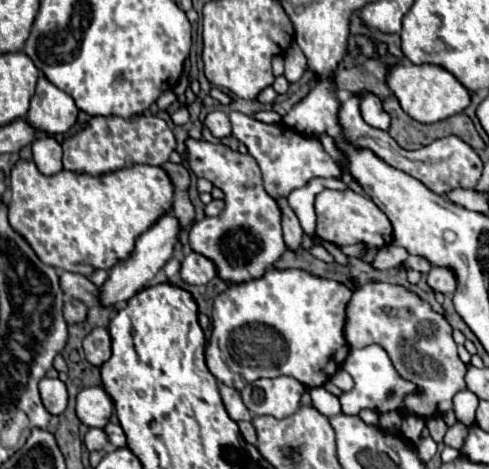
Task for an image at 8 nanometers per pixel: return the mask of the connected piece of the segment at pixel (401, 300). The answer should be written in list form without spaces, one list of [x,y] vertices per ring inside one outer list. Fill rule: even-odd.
[[[368,281],[358,287],[346,307],[346,341],[352,348],[363,348],[371,344],[384,347],[390,355],[396,371],[404,379],[414,379],[422,387],[422,395],[410,395],[410,411],[416,415],[444,415],[452,409],[452,397],[466,389],[462,371],[466,365],[456,353],[456,343],[452,339],[452,327],[444,315],[432,311],[432,307],[422,301],[414,291],[402,285]]]

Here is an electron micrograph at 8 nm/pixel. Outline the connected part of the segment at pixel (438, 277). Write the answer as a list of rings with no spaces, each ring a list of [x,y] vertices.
[[[432,267],[428,273],[428,285],[438,293],[454,293],[456,273],[450,267]]]

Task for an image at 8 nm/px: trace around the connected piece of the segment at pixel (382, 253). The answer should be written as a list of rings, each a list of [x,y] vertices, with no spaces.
[[[384,247],[376,253],[374,257],[374,267],[376,269],[390,269],[396,267],[400,263],[404,263],[408,259],[408,251],[404,247]]]

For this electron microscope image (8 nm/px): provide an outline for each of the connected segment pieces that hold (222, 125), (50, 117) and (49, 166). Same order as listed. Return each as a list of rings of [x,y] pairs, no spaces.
[[[212,111],[212,113],[208,113],[206,119],[204,119],[204,125],[206,125],[206,127],[210,129],[210,133],[212,133],[214,137],[218,137],[218,139],[228,137],[230,131],[232,131],[228,115],[222,113],[222,111]]]
[[[40,75],[26,121],[34,123],[34,129],[40,129],[48,135],[64,135],[78,121],[78,107],[70,95]]]
[[[54,137],[36,139],[32,143],[32,155],[34,163],[44,175],[54,175],[62,169],[62,147]]]

